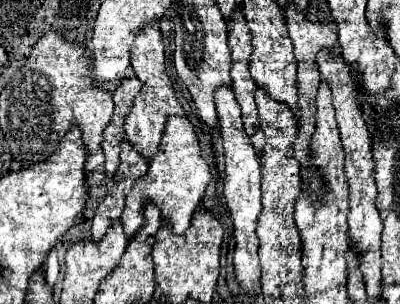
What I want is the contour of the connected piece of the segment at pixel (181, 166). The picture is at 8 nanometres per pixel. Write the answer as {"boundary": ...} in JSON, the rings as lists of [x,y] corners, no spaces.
{"boundary":[[[172,115],[166,121],[158,153],[148,161],[148,173],[142,175],[132,187],[132,191],[126,195],[126,207],[122,213],[126,235],[130,237],[142,227],[146,203],[156,203],[162,211],[162,219],[170,219],[172,231],[182,233],[186,227],[190,227],[190,219],[198,209],[198,203],[210,179],[212,179],[210,167],[200,155],[200,145],[194,133],[194,125],[186,117]]]}

